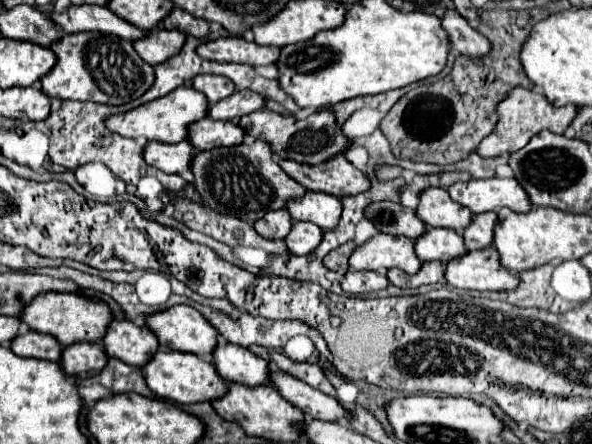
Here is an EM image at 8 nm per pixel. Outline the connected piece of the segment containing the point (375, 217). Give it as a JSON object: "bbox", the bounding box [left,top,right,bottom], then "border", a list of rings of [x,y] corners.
{"bbox":[365,202,425,240],"border":[[[375,202],[369,204],[365,214],[383,234],[407,236],[411,240],[425,234],[425,224],[417,218],[413,208],[405,208],[395,202]]]}

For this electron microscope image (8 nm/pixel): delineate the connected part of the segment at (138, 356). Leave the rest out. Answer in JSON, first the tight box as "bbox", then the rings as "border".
{"bbox":[103,320,159,366],"border":[[[113,320],[103,336],[103,348],[109,358],[117,358],[131,366],[143,366],[159,344],[153,332],[129,320]]]}

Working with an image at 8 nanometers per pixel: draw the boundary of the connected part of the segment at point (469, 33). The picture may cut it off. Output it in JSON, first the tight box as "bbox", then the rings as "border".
{"bbox":[441,10,491,60],"border":[[[453,10],[445,12],[441,22],[443,22],[443,28],[449,32],[451,48],[459,50],[463,56],[477,60],[491,52],[491,42],[483,34],[479,34],[475,28],[471,28],[469,22],[457,12]]]}

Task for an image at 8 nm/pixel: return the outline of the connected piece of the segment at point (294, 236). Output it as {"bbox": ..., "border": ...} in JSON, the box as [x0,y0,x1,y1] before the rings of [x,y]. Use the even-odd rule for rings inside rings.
{"bbox":[285,222,323,254],"border":[[[295,222],[289,236],[285,238],[289,252],[293,254],[309,254],[323,240],[323,230],[311,222]]]}

